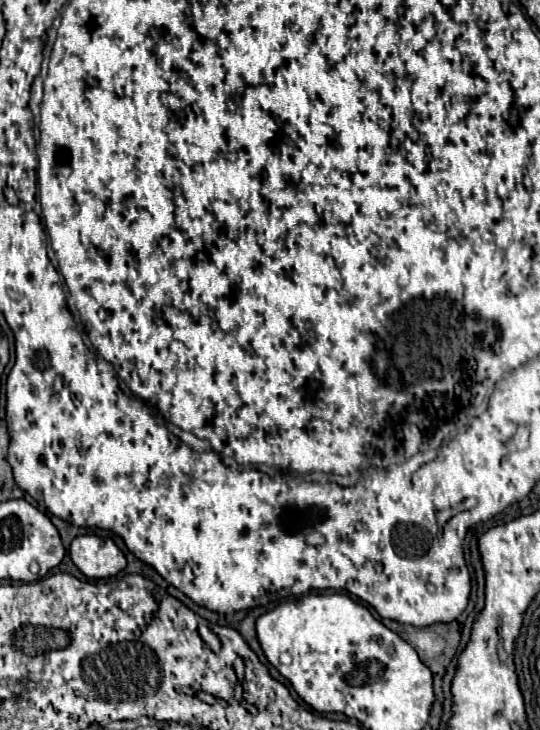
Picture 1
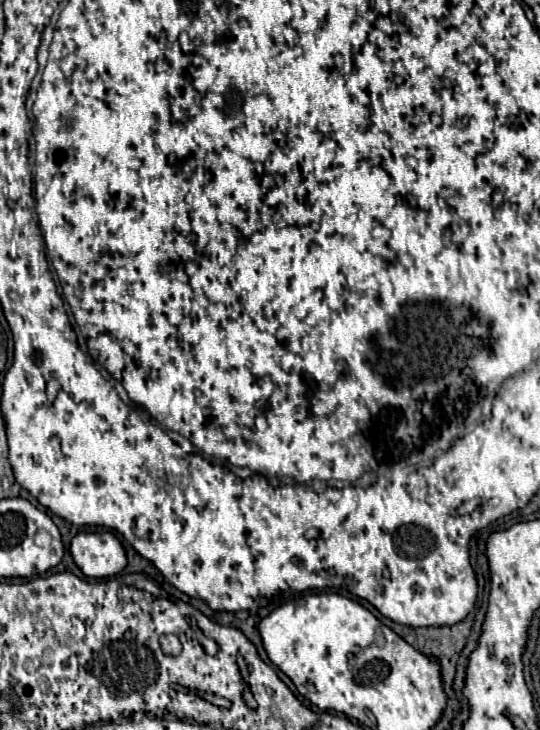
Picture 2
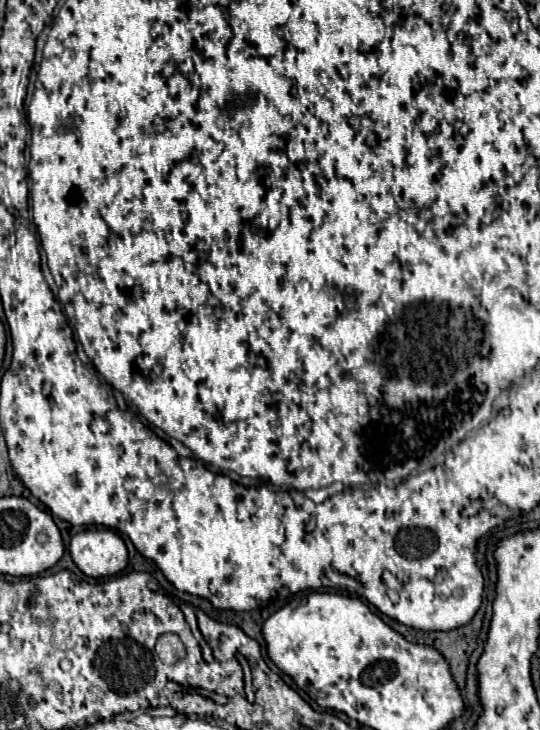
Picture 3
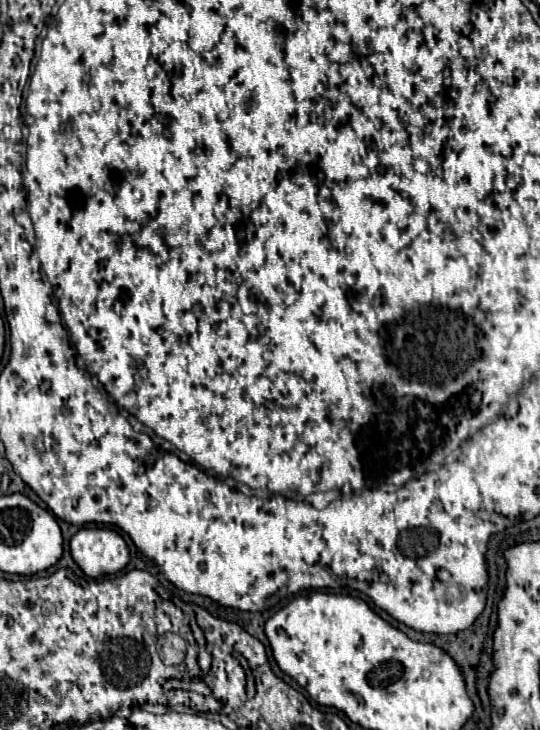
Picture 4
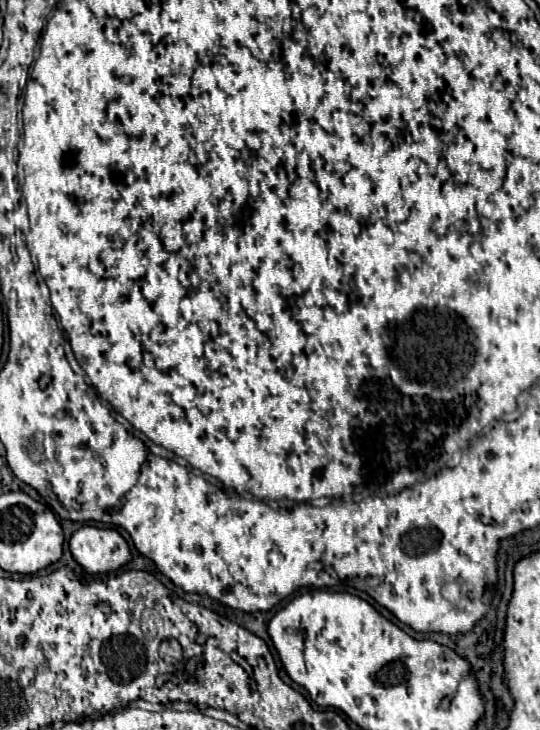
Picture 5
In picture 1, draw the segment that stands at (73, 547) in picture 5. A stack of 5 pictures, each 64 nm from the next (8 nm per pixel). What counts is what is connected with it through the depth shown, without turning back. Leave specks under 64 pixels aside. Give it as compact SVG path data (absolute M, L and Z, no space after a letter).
M76 536L70 544L70 558L88 578L110 578L126 568L126 556L110 538Z

